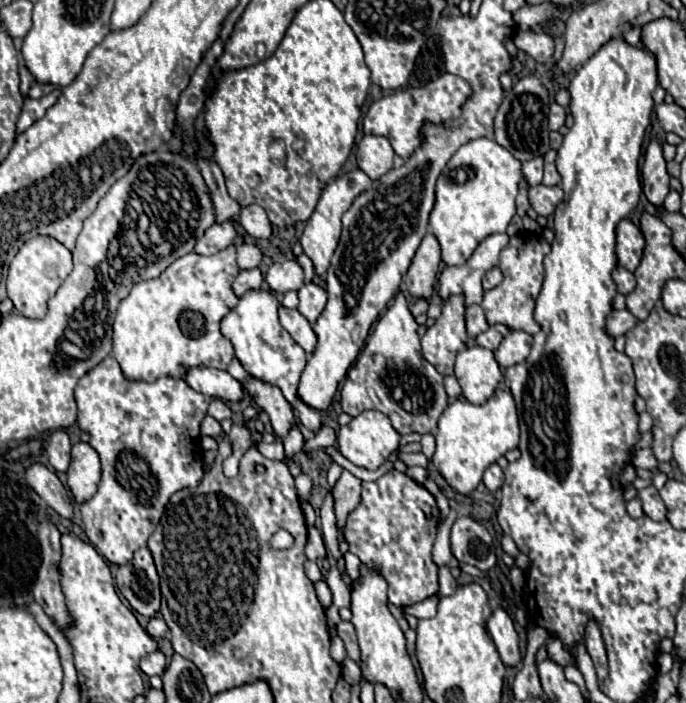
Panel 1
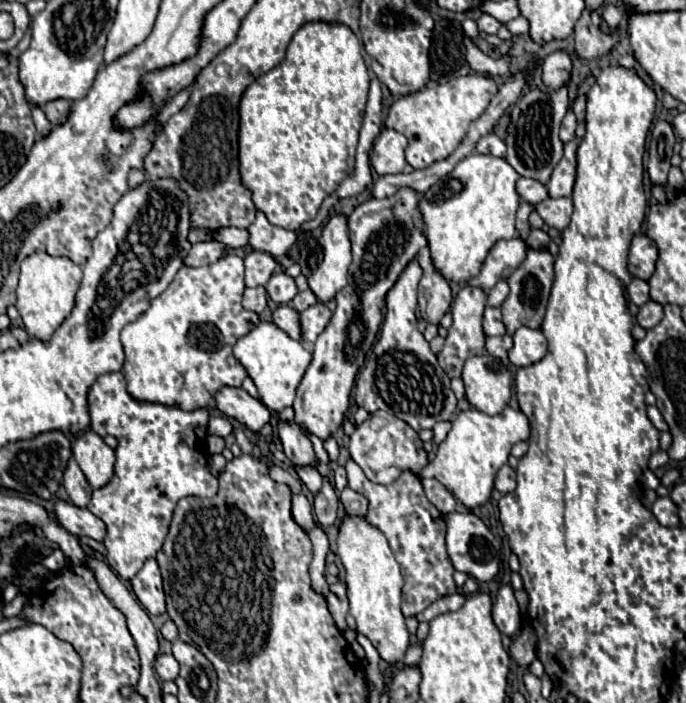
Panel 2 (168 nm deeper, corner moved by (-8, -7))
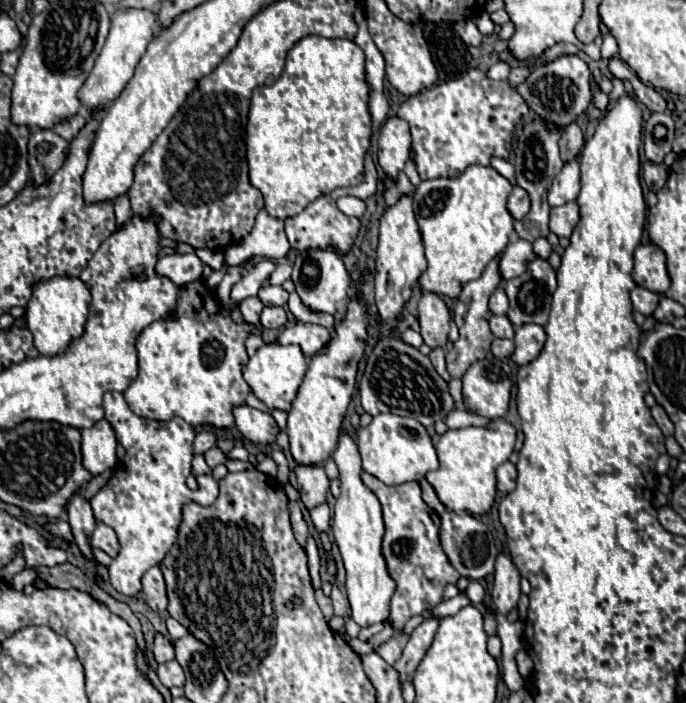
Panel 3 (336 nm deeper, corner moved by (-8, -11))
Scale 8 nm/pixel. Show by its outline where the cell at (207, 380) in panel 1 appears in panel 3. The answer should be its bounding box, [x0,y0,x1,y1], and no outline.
[234,405,278,445]

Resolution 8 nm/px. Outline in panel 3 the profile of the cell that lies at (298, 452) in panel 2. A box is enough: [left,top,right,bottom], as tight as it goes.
[294,465,328,509]

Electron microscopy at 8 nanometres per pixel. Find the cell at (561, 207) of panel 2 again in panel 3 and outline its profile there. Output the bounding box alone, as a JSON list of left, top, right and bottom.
[550,201,578,237]

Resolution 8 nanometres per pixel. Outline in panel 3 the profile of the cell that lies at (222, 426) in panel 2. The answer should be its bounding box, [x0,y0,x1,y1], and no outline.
[194,431,216,453]

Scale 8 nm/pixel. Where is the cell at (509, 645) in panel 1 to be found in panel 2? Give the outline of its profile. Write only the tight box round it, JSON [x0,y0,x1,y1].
[492,585,520,637]

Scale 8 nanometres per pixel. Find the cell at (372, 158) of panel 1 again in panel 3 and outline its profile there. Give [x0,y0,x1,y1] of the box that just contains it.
[378,117,410,181]

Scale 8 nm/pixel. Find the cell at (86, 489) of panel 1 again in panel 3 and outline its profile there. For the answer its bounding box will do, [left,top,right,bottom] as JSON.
[82,421,116,475]

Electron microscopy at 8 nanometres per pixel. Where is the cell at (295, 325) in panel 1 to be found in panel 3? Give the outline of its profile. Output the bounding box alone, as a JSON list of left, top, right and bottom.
[260,307,288,329]

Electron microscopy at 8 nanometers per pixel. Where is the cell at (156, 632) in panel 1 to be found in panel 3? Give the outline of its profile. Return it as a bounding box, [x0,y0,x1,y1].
[166,617,188,641]

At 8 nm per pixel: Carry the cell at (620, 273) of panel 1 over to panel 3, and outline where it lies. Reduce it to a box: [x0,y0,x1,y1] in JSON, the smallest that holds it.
[630,287,660,317]

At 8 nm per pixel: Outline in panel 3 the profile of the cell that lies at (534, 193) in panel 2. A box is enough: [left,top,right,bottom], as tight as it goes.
[508,187,530,219]

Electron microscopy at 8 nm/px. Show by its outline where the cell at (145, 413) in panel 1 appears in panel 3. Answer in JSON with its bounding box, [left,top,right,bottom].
[90,391,218,597]

